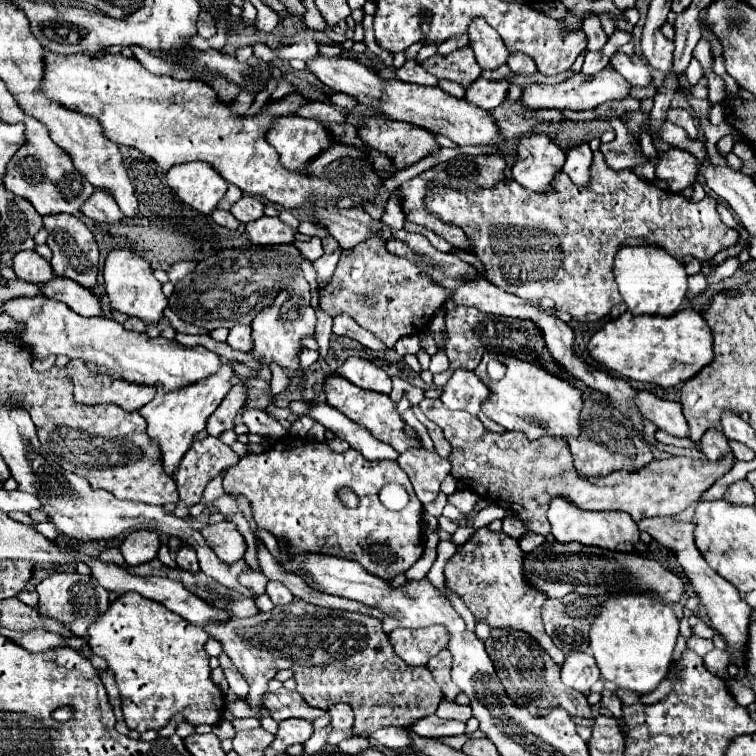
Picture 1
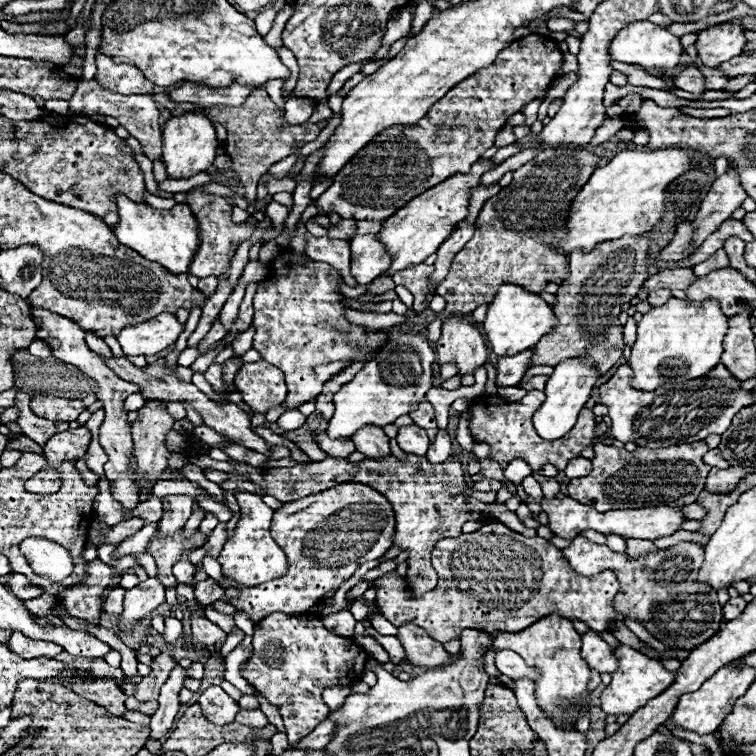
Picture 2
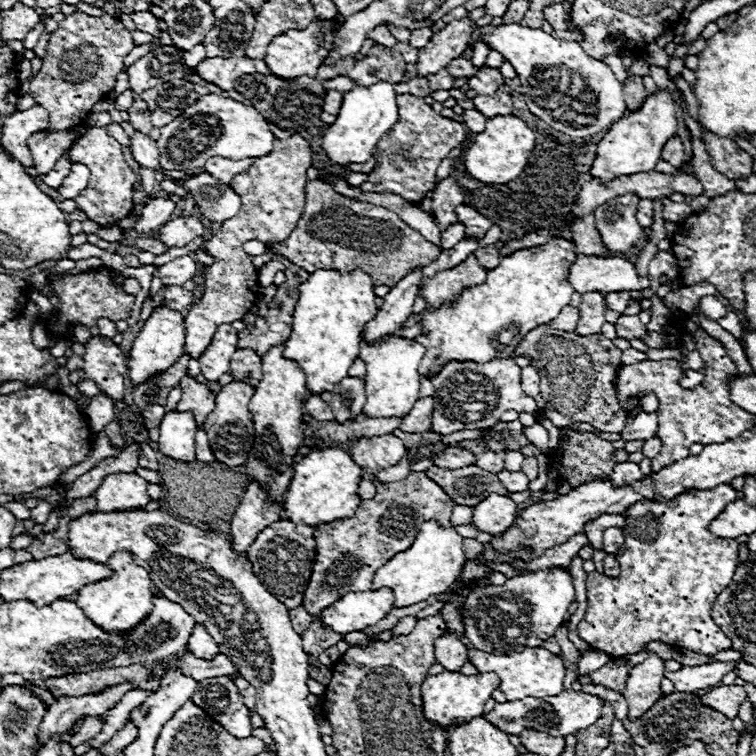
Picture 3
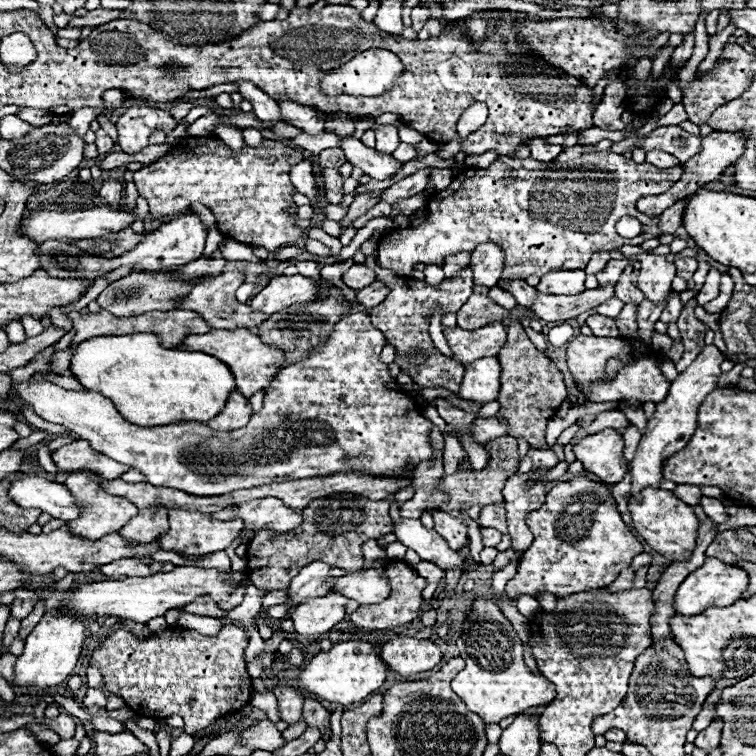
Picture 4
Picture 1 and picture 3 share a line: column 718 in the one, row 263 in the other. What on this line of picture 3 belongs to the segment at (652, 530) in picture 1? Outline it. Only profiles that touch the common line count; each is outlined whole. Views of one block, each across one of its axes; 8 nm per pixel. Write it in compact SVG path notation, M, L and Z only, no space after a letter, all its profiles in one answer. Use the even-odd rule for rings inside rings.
M578 254L576 264L570 268L568 282L576 292L632 292L650 288L650 276L638 276L636 266L620 256L598 258Z

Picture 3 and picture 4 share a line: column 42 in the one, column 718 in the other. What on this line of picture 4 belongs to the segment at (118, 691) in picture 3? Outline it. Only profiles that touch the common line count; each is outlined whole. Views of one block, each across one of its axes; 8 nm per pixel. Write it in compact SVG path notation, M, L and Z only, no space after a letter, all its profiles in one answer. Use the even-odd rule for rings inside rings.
M714 720L706 730L702 730L694 742L698 748L704 748L704 750L714 750L718 744L720 744L720 722Z

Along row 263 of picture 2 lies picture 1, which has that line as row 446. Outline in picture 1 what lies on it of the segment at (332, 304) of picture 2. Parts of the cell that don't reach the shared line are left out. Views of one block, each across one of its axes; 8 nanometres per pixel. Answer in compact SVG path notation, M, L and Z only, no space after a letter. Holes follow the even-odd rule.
M284 436L266 452L246 454L236 466L228 468L224 490L244 494L252 502L256 526L274 534L278 542L282 540L290 554L330 552L358 562L366 572L382 580L392 580L396 574L404 574L424 554L420 520L424 506L398 462L370 462L352 448L344 454L336 454L322 442ZM390 482L402 484L410 494L408 506L400 512L386 510L378 498L380 488ZM344 488L360 498L356 508L346 506L338 498L338 490Z

